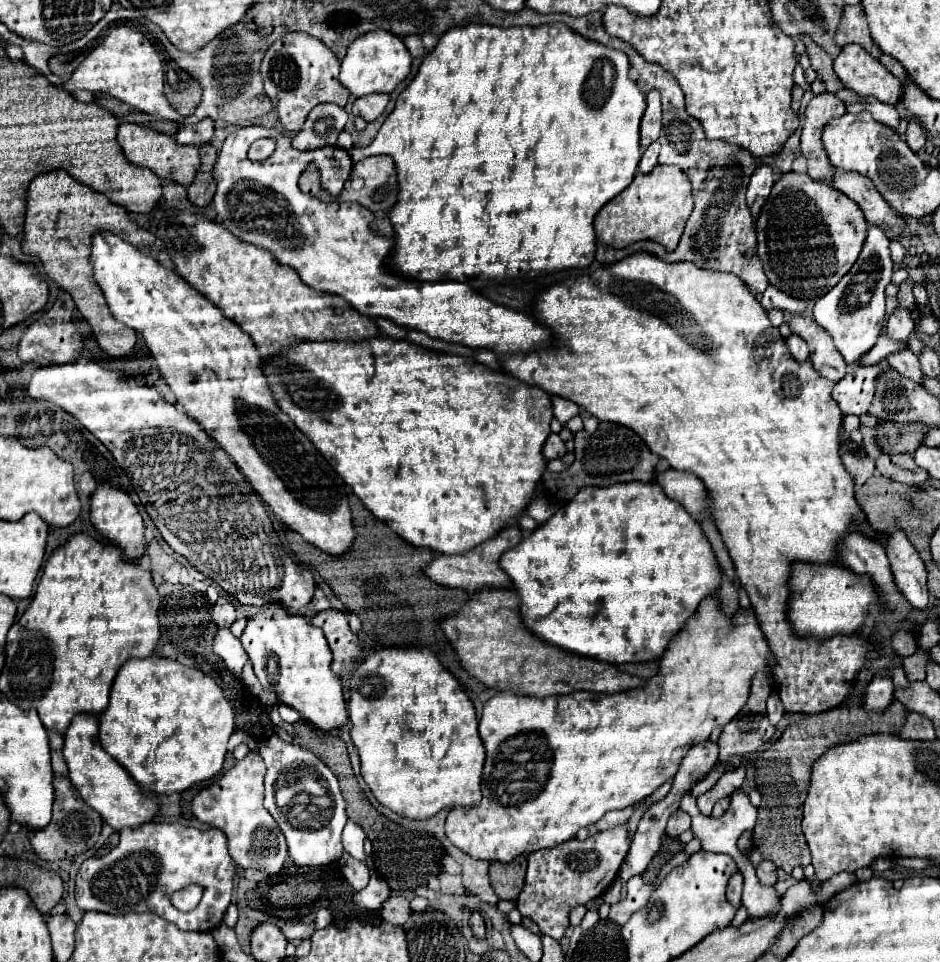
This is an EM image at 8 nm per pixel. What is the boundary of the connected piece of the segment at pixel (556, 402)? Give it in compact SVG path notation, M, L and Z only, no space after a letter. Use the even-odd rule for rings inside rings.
M550 395L550 399L552 399L552 405L554 405L554 417L560 423L566 423L568 419L578 415L578 405L576 403L572 403L564 397L558 397L558 395Z

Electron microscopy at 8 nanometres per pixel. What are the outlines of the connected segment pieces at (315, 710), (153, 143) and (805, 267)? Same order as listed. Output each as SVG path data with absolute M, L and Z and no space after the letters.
M272 603L248 621L240 641L262 687L274 691L280 703L294 707L320 731L334 731L348 723L342 683L330 669L332 651L324 639L324 633L312 627L306 617L288 615L284 607Z
M124 123L118 129L118 143L126 155L126 159L138 167L146 167L150 171L154 171L160 179L168 179L174 181L178 185L192 185L196 171L200 167L200 155L196 147L184 147L178 145L174 137L170 135L162 135L156 133L148 127L140 127L140 125L132 125L132 123Z
M786 173L774 185L756 221L758 255L770 285L796 299L816 299L852 269L866 241L866 231L868 223L860 207L844 193L816 183L806 173Z

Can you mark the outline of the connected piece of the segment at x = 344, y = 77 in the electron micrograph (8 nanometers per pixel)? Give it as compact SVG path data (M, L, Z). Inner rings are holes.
M372 31L356 39L350 47L346 57L342 59L340 67L340 83L354 95L364 97L370 93L392 93L412 69L412 55L408 53L404 41L390 33L390 31Z

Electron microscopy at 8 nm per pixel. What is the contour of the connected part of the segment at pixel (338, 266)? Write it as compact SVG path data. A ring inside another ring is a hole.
M258 125L238 127L224 141L218 163L212 171L218 187L214 209L220 223L234 237L270 251L278 263L296 269L306 285L316 291L344 297L352 307L356 307L356 311L370 319L382 317L436 339L494 351L498 357L530 353L552 343L552 331L540 325L538 319L478 295L468 283L416 283L390 273L382 263L386 263L394 241L380 237L370 229L374 219L372 211L358 203L322 201L314 195L302 193L298 187L300 175L310 163L314 163L320 173L322 189L328 195L338 197L352 171L350 155L338 147L298 151L290 141L292 139L280 131ZM260 137L272 137L276 141L276 151L264 161L250 161L248 147Z

